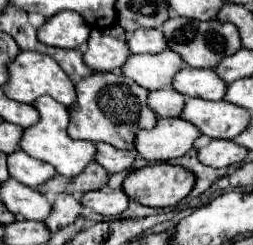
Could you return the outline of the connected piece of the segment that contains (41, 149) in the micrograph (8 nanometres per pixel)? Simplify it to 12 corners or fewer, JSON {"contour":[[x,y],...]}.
{"contour":[[48,95],[34,101],[40,121],[24,129],[22,151],[80,175],[94,143],[68,137],[68,107]]}

